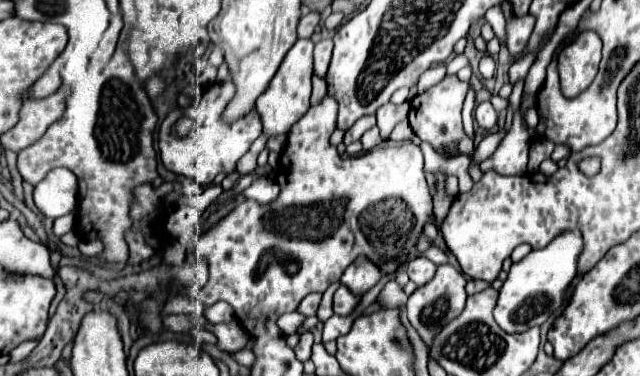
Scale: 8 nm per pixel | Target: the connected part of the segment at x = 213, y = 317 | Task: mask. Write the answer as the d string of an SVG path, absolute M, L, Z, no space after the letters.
M217 302L209 308L205 308L205 314L207 322L211 324L219 324L219 322L225 322L225 320L233 320L233 308L225 302L225 306L217 306Z

